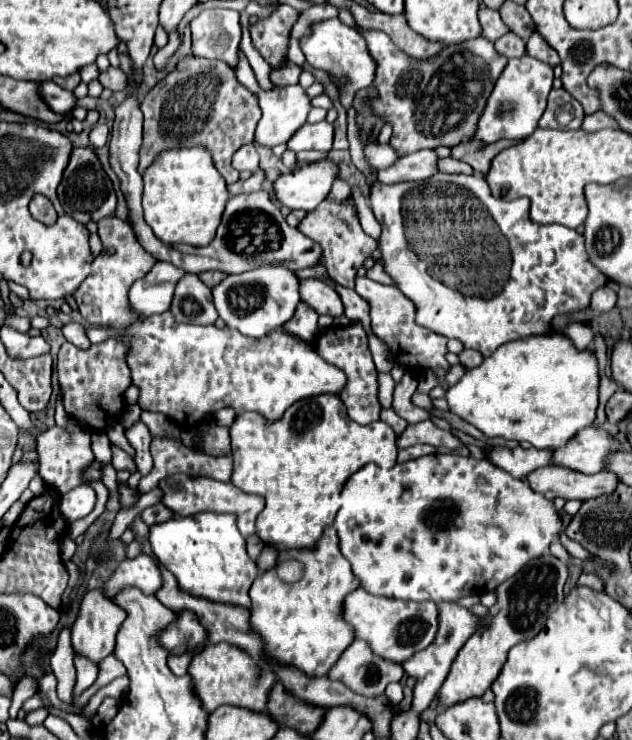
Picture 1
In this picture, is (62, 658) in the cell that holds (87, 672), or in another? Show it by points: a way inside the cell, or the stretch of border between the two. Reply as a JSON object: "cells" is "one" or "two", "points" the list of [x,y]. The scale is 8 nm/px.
{"cells":"two","points":[[73,699],[72,694],[77,678],[76,667],[74,666],[74,656]]}

